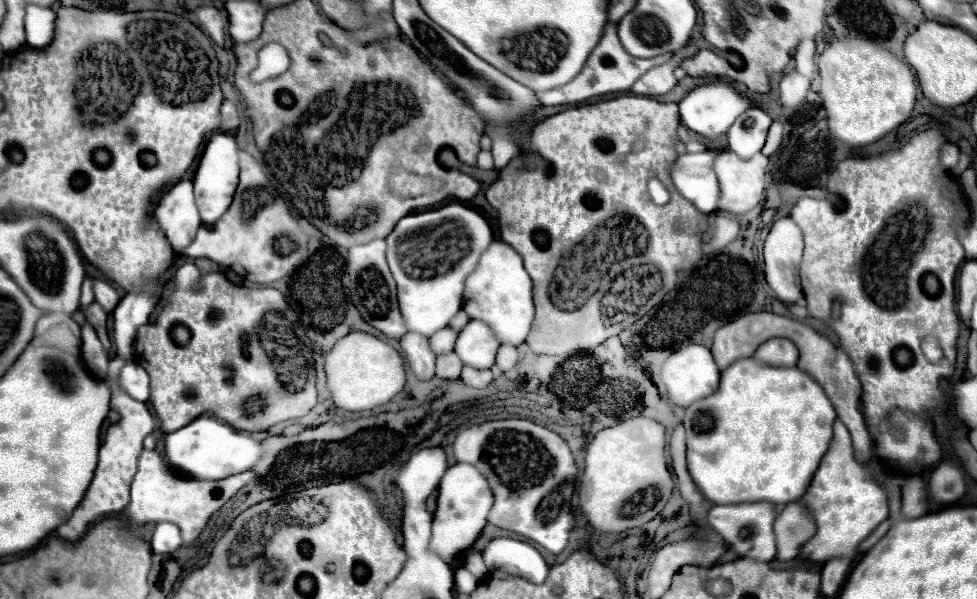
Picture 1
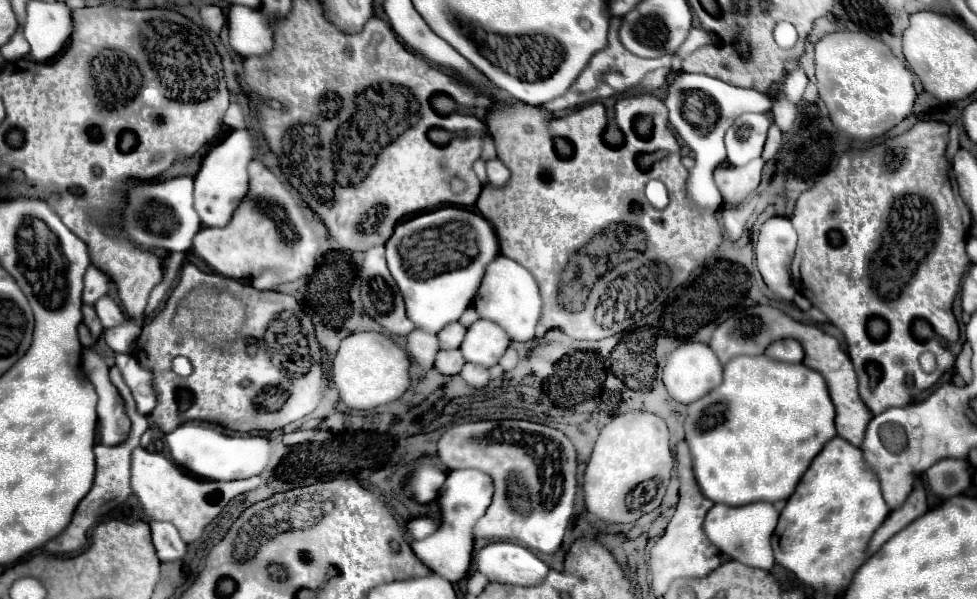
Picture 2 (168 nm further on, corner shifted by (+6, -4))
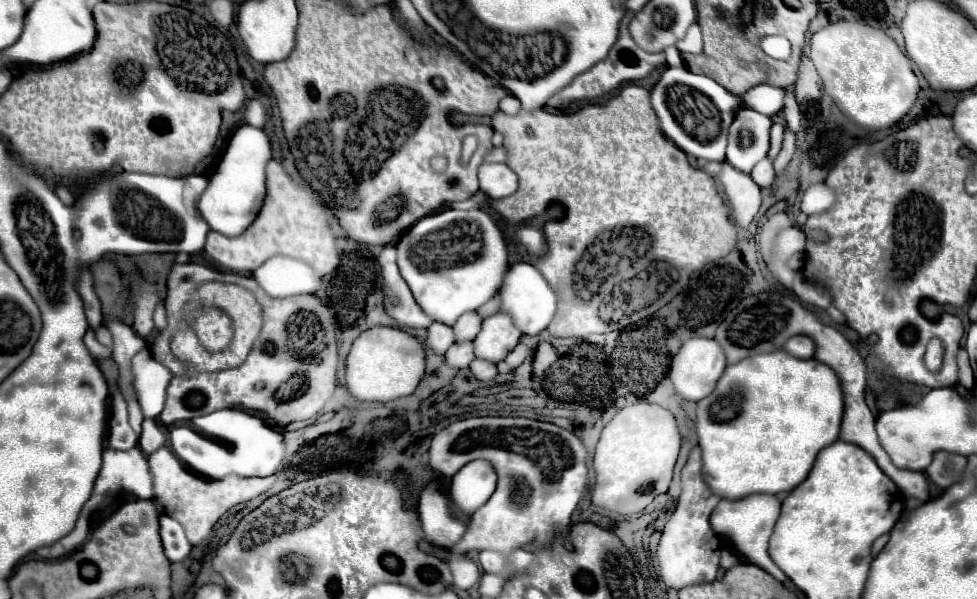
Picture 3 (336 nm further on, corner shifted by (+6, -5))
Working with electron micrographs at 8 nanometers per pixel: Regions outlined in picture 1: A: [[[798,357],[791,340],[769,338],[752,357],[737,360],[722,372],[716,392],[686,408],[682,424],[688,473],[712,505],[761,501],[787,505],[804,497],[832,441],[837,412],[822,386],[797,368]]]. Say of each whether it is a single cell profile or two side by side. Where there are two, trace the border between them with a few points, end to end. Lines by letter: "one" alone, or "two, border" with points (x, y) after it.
A: two, border (751, 357), (769, 365), (795, 366)

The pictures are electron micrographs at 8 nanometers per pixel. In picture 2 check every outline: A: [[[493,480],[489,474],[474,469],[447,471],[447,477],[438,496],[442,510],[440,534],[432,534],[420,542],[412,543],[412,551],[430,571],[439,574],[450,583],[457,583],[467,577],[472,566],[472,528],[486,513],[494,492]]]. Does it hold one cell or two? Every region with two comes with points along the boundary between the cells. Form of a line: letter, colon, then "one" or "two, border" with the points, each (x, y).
A: one

